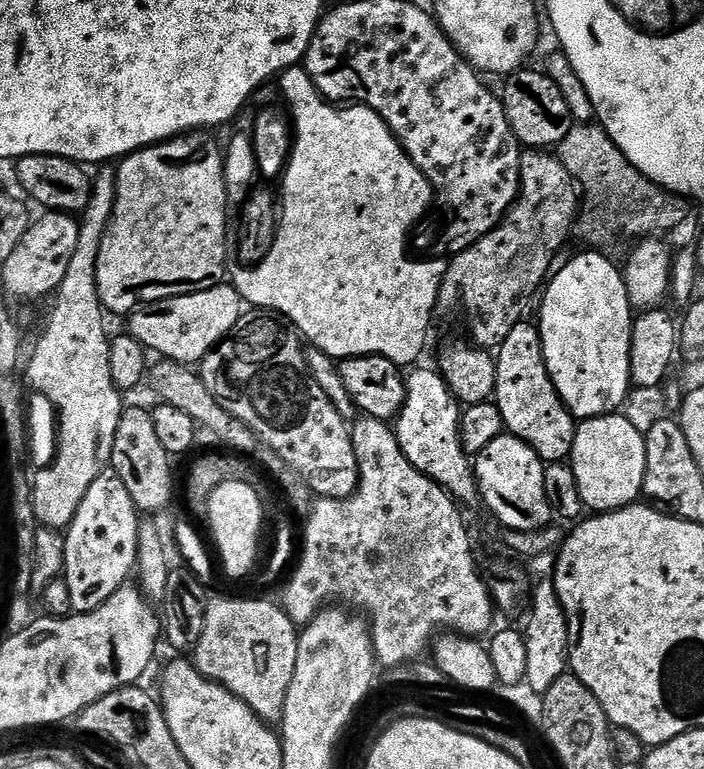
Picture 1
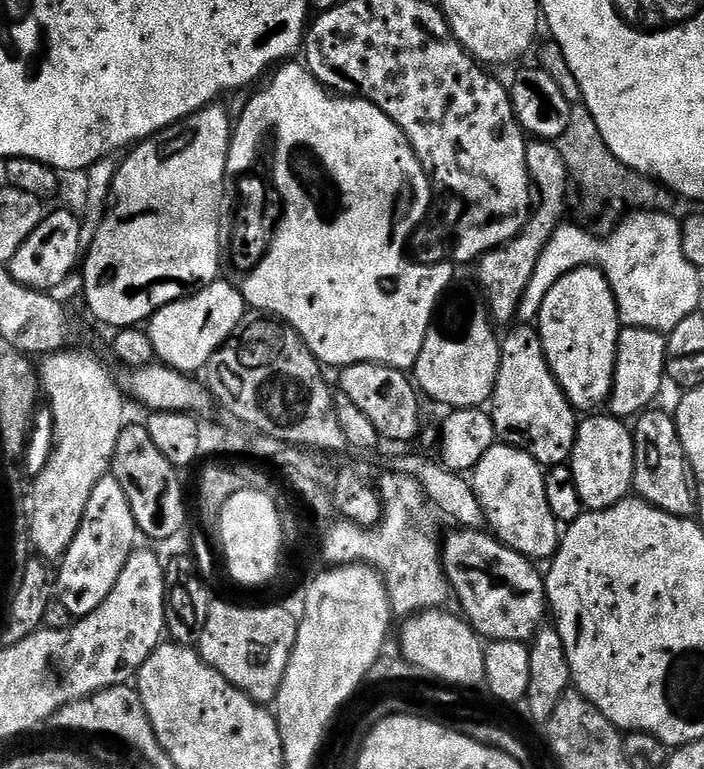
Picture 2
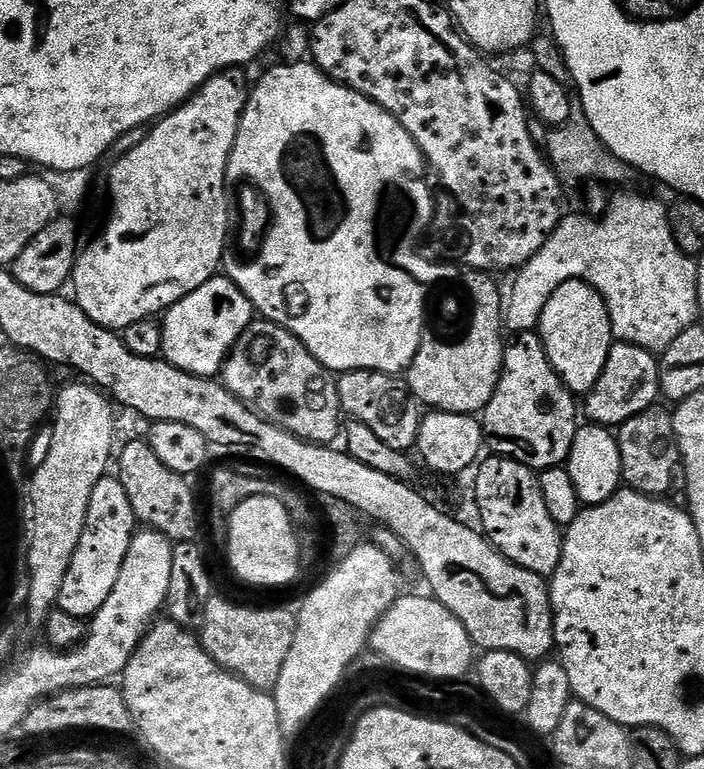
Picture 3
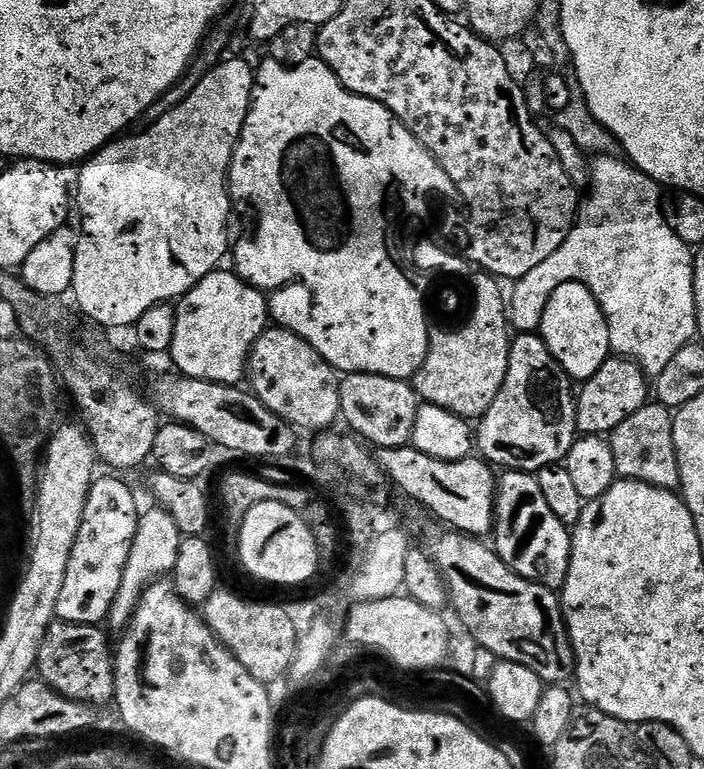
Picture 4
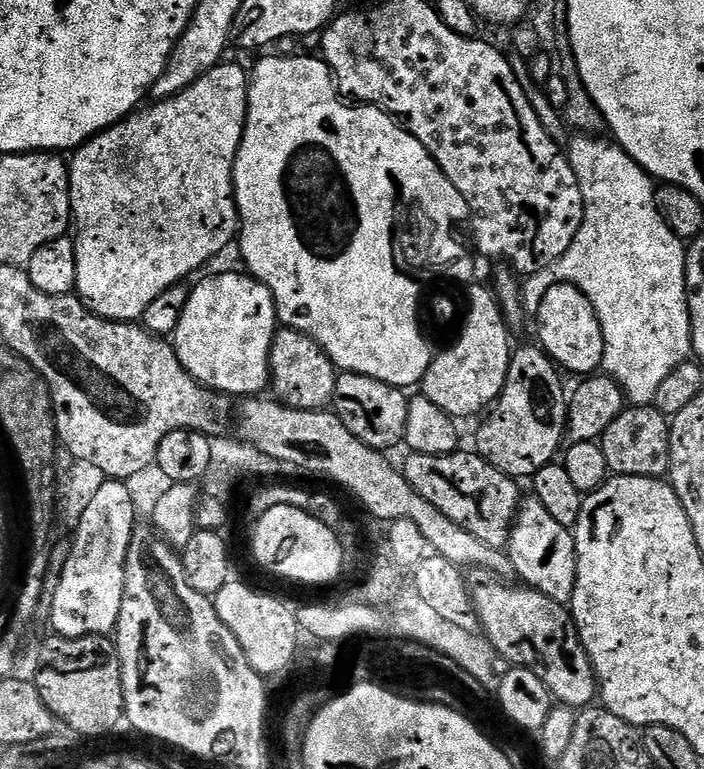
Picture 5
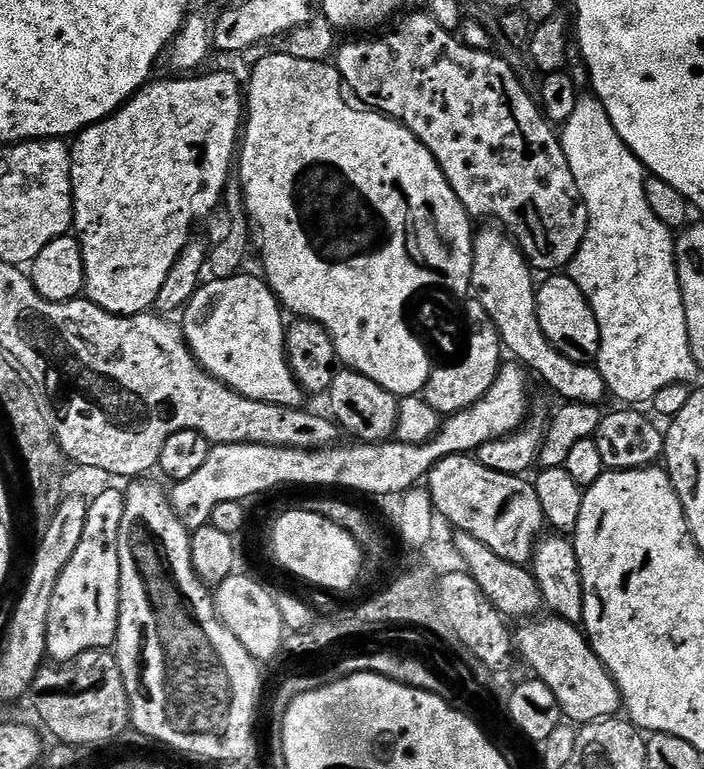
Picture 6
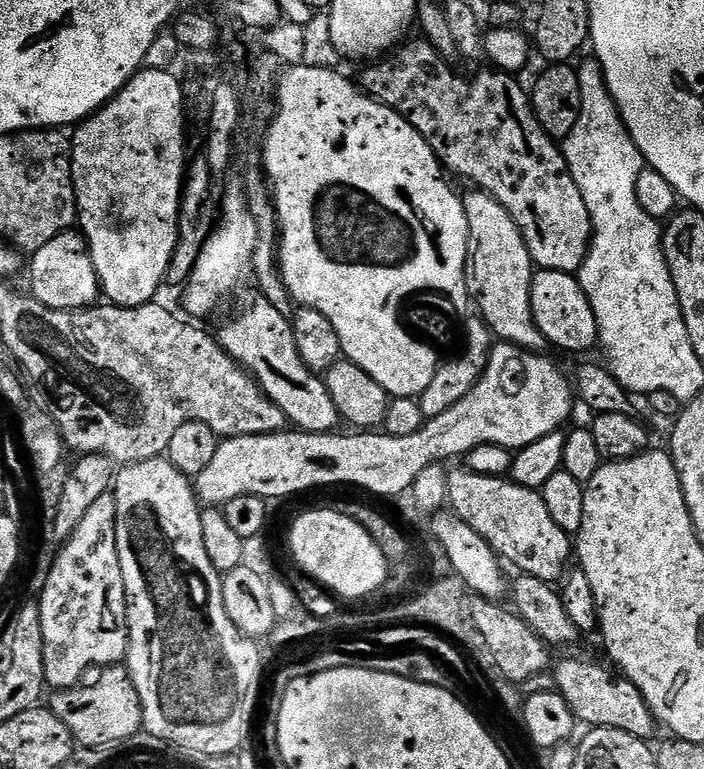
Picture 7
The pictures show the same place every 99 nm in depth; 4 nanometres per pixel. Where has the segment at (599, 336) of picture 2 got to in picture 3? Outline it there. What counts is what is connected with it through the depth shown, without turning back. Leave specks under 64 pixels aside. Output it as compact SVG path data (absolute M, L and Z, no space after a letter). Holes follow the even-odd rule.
M571 280L558 286L542 310L538 335L544 343L549 362L564 379L564 385L574 394L591 392L606 366L614 342L610 314L602 294L598 294L598 290L591 288L585 280Z

